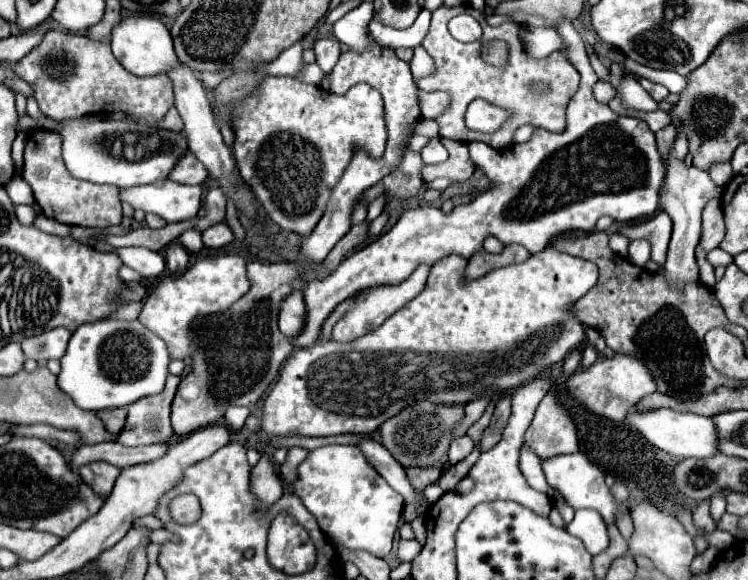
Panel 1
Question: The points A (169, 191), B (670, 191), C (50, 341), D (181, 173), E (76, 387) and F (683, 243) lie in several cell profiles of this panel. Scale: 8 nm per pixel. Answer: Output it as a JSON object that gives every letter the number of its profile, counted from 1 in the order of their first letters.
{"A":1,"B":2,"C":3,"D":4,"E":5,"F":2}

